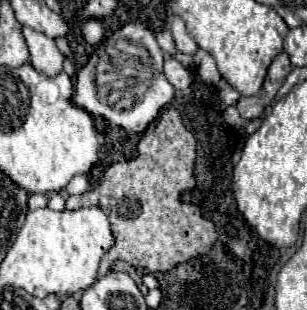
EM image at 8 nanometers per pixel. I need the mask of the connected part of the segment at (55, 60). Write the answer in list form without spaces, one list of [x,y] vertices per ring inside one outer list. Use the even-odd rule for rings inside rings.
[[[22,26],[22,34],[30,50],[32,66],[46,76],[56,76],[62,70],[62,60],[64,60],[64,56],[56,48],[56,42],[46,34],[36,32],[28,26]]]

